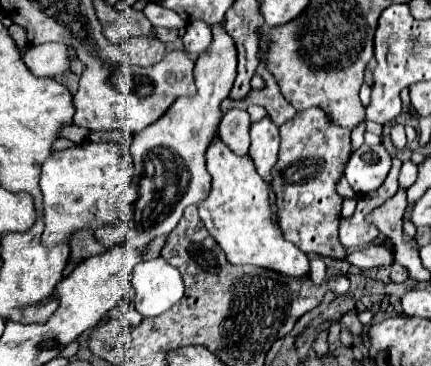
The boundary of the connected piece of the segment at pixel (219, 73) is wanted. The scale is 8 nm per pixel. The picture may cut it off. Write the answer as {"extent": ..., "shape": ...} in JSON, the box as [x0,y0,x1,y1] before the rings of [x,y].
{"extent":[98,24,236,248],"shape":[[[224,24],[212,26],[212,44],[204,50],[194,68],[196,96],[178,98],[174,106],[154,124],[146,126],[136,134],[132,142],[134,154],[134,178],[138,178],[140,194],[146,194],[146,208],[134,208],[134,218],[122,226],[114,226],[114,230],[102,230],[98,240],[112,248],[114,244],[130,244],[144,246],[152,242],[156,236],[170,234],[182,212],[190,204],[202,202],[210,194],[212,176],[206,170],[206,148],[212,142],[212,136],[220,124],[222,112],[220,102],[228,98],[232,84],[236,78],[236,46],[232,36],[226,32]]]}

